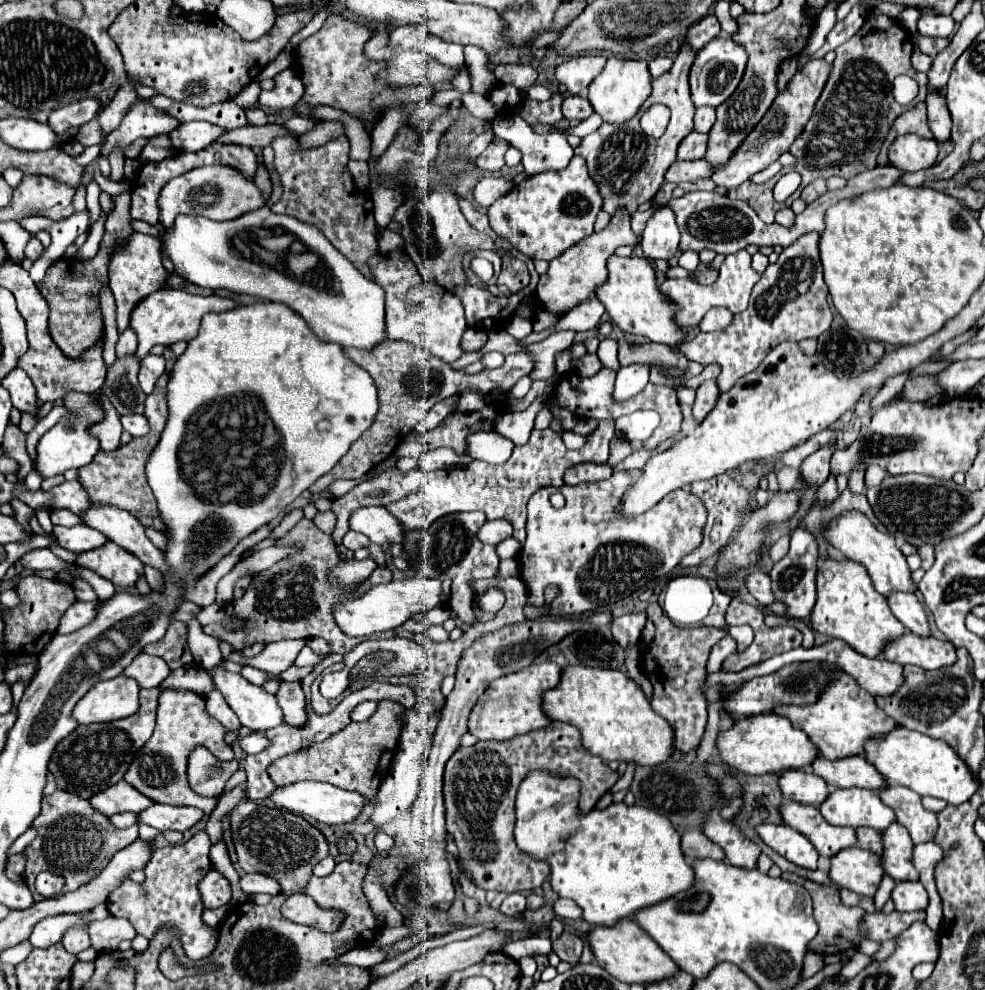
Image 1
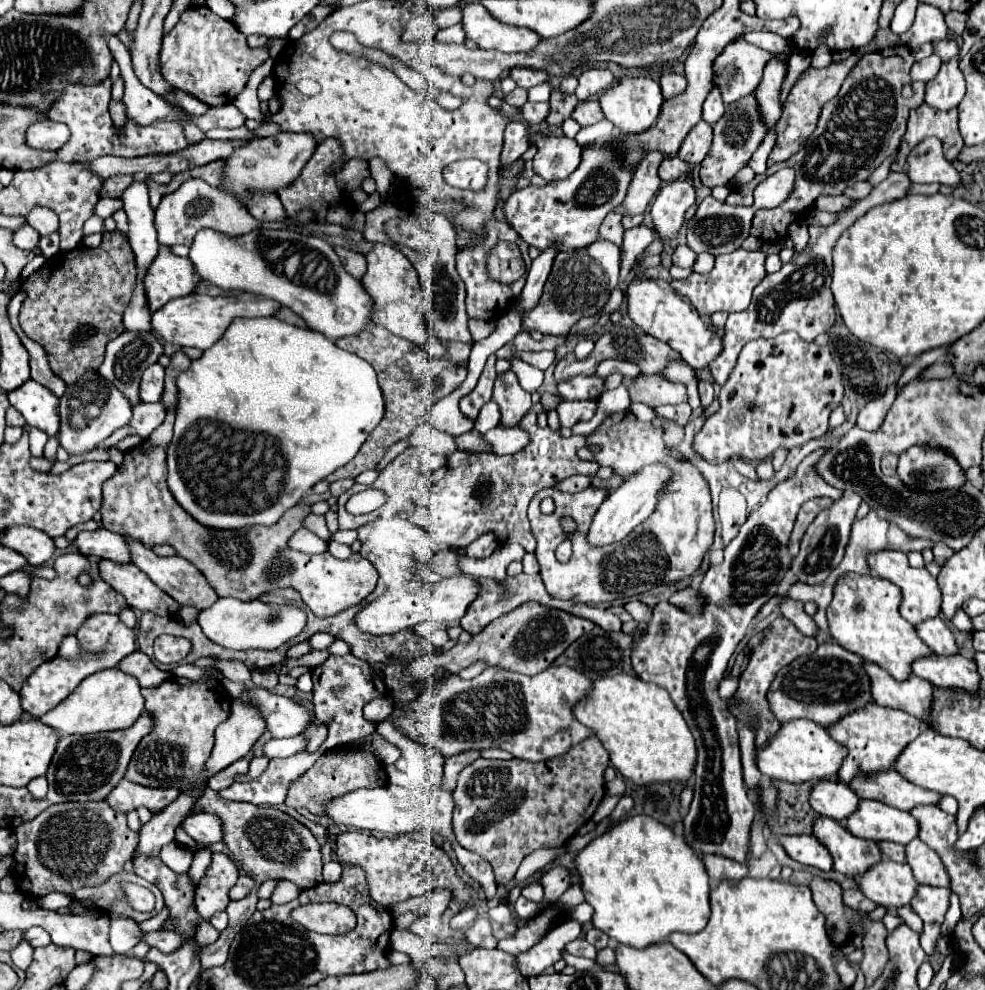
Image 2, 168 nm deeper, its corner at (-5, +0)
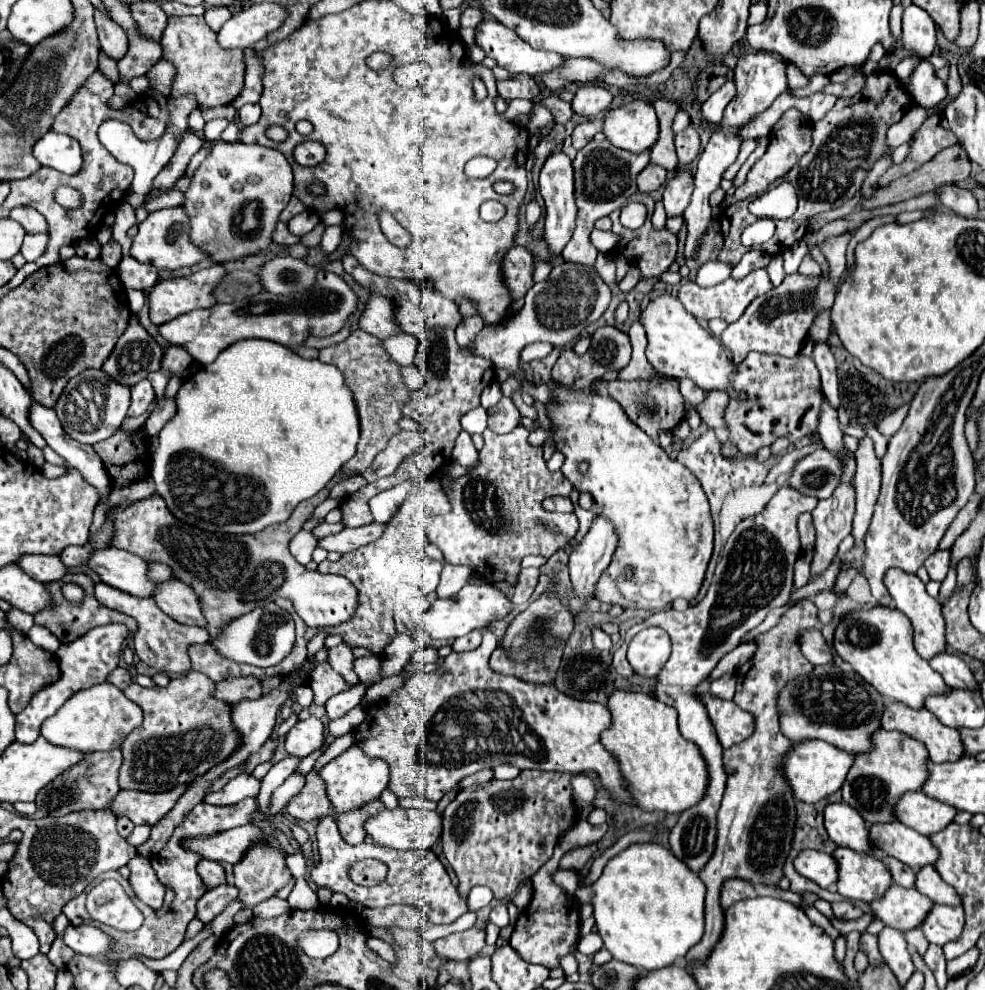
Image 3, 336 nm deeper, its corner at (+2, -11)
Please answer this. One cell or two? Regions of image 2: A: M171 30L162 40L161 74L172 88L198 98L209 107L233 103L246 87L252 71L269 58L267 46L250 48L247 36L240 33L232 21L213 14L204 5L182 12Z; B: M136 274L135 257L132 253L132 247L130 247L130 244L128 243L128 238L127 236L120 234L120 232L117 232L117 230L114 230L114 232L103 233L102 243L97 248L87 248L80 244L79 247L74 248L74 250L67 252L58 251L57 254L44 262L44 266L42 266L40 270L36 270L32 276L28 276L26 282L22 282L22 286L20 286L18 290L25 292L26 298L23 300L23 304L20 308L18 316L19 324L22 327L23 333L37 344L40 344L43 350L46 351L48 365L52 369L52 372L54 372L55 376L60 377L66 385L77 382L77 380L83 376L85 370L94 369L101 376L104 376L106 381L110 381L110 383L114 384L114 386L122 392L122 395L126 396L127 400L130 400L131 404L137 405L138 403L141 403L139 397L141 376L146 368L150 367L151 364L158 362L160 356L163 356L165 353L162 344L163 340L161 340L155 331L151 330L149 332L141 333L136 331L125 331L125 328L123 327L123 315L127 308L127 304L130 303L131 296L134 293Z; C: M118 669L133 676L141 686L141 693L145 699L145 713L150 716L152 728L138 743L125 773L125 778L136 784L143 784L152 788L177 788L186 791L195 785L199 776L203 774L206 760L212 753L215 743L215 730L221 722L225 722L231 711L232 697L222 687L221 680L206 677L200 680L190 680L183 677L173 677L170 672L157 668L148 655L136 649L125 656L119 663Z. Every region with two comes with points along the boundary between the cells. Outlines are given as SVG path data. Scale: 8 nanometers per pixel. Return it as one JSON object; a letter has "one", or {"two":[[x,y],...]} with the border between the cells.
{"A":"one","B":{"two":[[124,331],[105,346],[103,360],[99,364],[97,371]]},"C":{"two":[[171,677],[157,685],[141,688]]}}

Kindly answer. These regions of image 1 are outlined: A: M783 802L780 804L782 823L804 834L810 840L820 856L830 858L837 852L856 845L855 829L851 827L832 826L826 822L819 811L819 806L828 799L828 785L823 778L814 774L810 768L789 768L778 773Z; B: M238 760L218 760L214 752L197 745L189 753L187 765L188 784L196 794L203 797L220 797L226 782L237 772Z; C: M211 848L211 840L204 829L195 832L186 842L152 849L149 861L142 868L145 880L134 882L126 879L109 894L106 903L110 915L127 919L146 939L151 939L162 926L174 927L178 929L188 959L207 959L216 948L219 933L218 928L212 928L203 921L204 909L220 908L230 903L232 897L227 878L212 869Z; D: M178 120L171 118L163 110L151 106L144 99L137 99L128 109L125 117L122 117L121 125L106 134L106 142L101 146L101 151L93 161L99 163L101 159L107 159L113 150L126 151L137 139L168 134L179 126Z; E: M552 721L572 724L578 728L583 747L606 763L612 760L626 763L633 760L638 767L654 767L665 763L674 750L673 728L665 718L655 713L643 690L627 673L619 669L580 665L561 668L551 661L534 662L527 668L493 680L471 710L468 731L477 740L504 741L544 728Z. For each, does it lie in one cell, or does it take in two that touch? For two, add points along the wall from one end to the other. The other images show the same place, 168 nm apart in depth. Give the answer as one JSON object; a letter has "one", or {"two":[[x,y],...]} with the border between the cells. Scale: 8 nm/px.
{"A":{"two":[[783,799],[788,798],[797,802],[818,806]]},"B":"one","C":{"two":[[211,869],[197,885],[200,900],[205,908]]},"D":"one","E":{"two":[[562,668],[557,683],[541,695],[541,709],[552,720]]}}

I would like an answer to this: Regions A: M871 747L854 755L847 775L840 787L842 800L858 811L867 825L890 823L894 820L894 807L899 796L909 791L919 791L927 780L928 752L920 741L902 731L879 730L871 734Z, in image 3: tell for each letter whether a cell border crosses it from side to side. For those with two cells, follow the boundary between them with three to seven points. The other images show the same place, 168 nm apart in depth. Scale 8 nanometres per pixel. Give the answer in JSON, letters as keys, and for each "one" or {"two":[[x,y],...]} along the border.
{"A":"one"}

